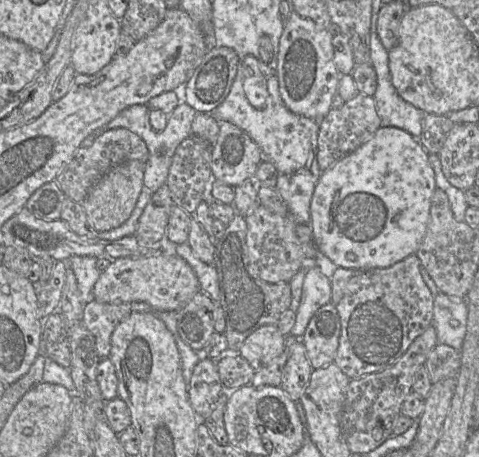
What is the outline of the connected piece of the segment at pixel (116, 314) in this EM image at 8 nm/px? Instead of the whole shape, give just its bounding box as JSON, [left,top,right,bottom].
[83,300,132,359]

